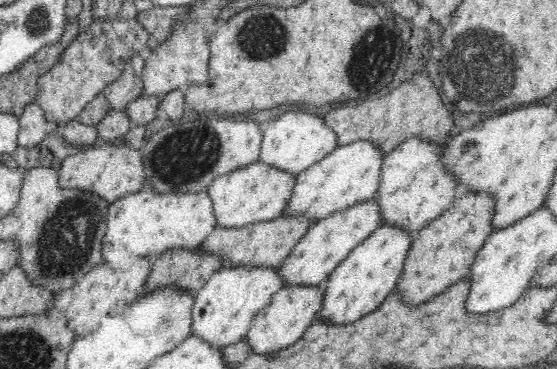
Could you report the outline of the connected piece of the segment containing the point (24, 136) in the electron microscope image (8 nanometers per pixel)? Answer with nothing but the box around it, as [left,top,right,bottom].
[17,100,46,148]

